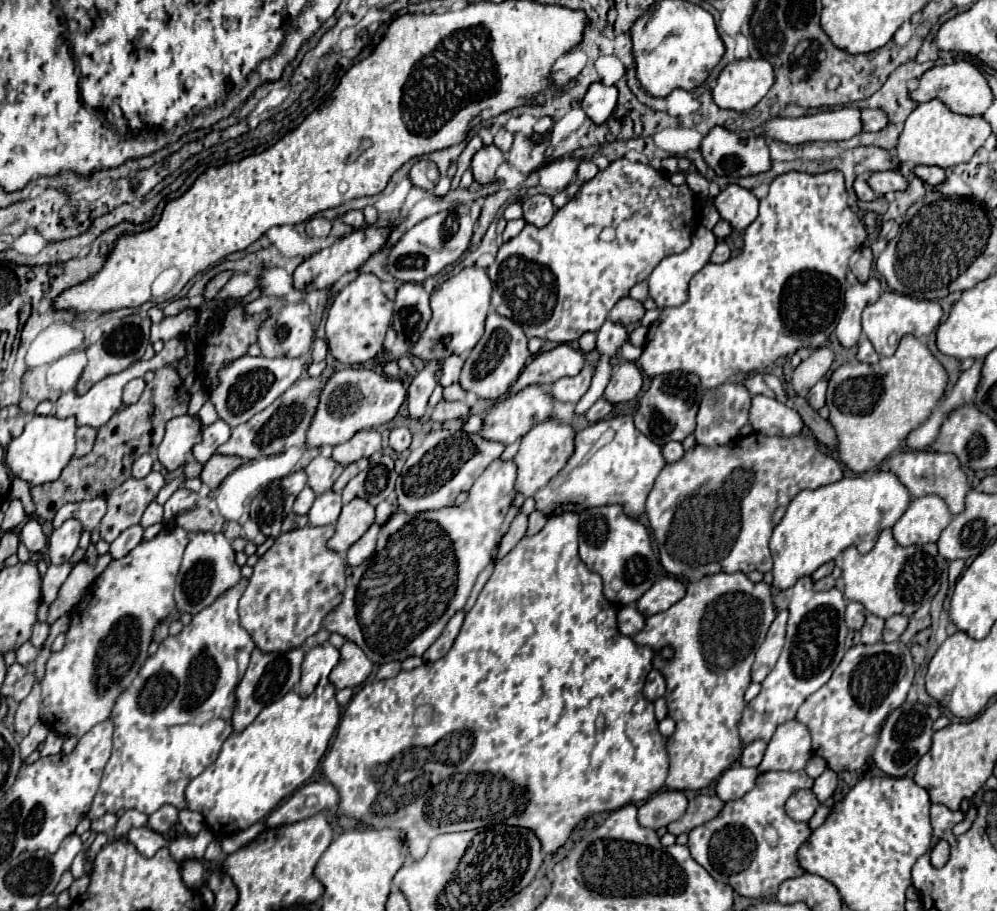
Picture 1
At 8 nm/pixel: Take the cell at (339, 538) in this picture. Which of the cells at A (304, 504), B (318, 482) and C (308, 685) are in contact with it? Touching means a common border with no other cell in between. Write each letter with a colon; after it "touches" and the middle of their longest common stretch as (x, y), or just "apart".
A: apart
B: apart
C: apart

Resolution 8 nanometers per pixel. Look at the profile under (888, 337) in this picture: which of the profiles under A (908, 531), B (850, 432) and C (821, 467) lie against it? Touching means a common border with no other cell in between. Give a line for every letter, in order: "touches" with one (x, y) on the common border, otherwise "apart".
A: apart
B: touches (899, 342)
C: apart

